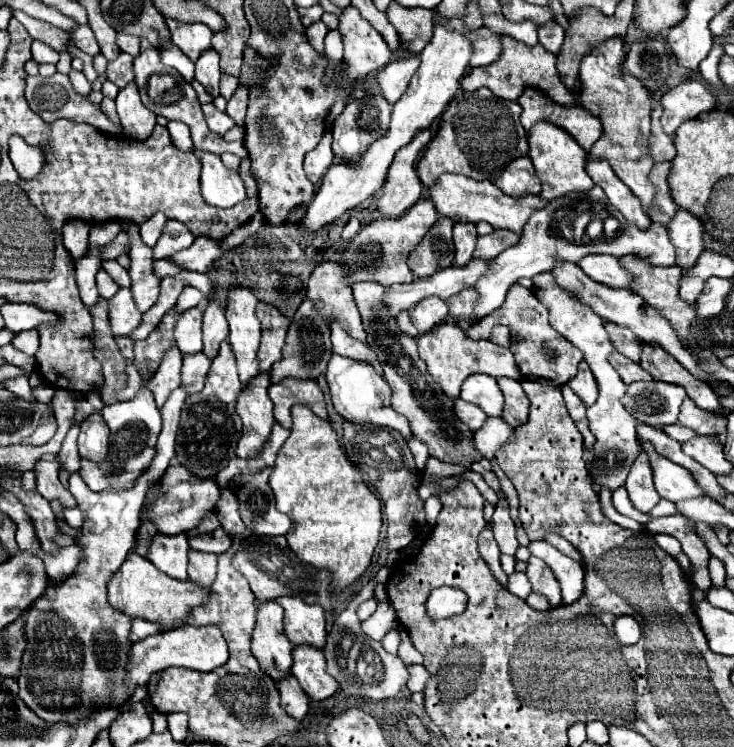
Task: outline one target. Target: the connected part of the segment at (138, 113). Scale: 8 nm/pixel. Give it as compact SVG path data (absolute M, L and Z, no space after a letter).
M134 81L120 89L116 97L116 107L120 123L124 127L124 135L128 139L146 139L146 135L150 135L156 125L156 115L142 105Z

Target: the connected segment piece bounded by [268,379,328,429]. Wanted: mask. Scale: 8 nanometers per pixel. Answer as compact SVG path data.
M284 379L280 383L272 383L268 393L270 393L270 399L274 401L274 417L286 429L290 429L290 423L292 423L290 409L296 403L308 405L322 419L328 417L326 405L324 405L324 395L314 381Z

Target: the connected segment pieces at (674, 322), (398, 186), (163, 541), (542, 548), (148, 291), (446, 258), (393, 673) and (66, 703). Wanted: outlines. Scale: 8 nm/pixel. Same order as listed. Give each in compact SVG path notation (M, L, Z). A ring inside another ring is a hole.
M620 259L620 263L624 267L630 267L630 271L634 271L632 291L642 295L650 307L654 307L660 315L664 315L670 321L670 325L674 327L674 331L678 331L680 337L686 337L690 323L696 317L696 309L694 309L694 305L684 303L678 295L678 281L682 277L682 269L680 267L650 267L648 263L642 263L640 259Z
M422 129L414 139L404 145L396 157L394 163L388 169L384 195L378 201L378 211L386 217L400 217L404 211L408 211L422 195L422 181L416 175L416 161L424 147L434 137L434 129Z
M158 535L154 539L154 551L150 551L150 561L166 575L186 581L188 579L188 537L182 535Z
M532 541L532 543L528 545L530 553L534 557L542 559L552 569L556 579L560 581L564 603L574 603L574 599L578 599L582 595L582 589L584 589L584 567L582 567L582 563L568 559L556 547L552 547L548 541Z
M120 223L120 225L122 225L122 231L130 231L130 239L134 239L128 251L132 259L132 265L128 269L132 279L130 289L132 289L134 301L138 303L138 309L144 313L158 301L158 293L160 293L160 279L154 275L154 269L152 269L152 263L154 263L152 249L138 239L138 225L134 223Z
M440 217L426 233L422 243L410 253L408 265L416 277L432 275L434 271L454 263L452 225L454 221L450 217Z
M374 580L366 583L359 594L348 603L348 607L336 617L332 631L328 633L324 655L328 663L328 673L340 683L340 689L346 695L362 695L380 701L394 697L408 683L410 673L408 665L398 655L386 653L384 647L378 641L370 639L360 627L360 621L356 617L358 605L373 597L375 586Z
M180 385L170 393L170 399L162 407L158 455L154 457L154 467L138 479L136 487L130 491L94 493L86 487L78 473L70 475L70 493L84 513L82 537L76 539L76 543L84 547L84 559L70 579L60 585L48 585L46 593L32 603L26 615L26 635L30 639L30 647L22 657L22 671L18 677L20 699L48 725L60 721L78 723L100 709L120 707L128 699L126 663L132 649L132 619L108 603L106 585L134 545L134 531L138 529L146 483L164 475L174 457L180 409L186 397L186 387Z

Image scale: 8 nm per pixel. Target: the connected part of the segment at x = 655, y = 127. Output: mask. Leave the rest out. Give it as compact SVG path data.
M654 109L652 111L652 135L650 135L650 149L654 155L656 163L664 163L664 161L672 161L676 157L676 147L670 135L666 135L662 131L660 125L660 117L662 117L662 109Z

